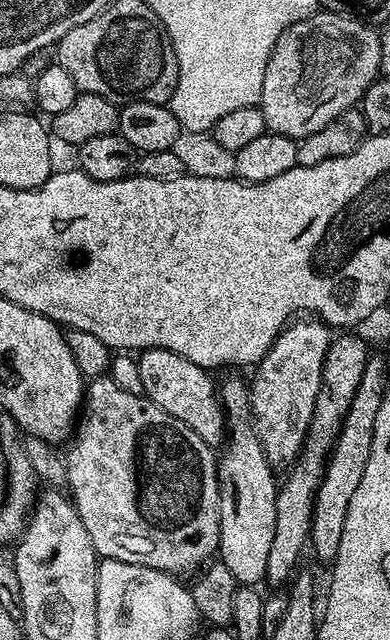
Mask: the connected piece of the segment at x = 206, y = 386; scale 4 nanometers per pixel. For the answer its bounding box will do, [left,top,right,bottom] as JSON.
[137,348,225,446]

